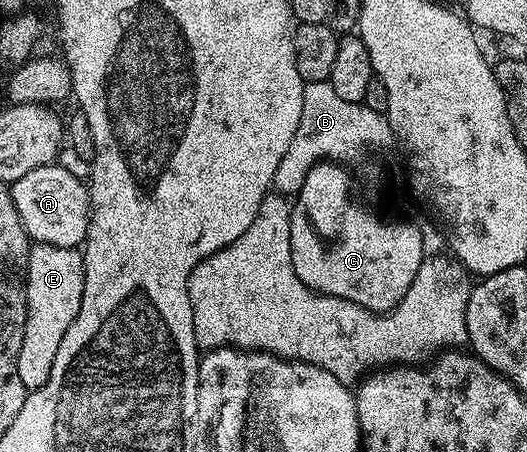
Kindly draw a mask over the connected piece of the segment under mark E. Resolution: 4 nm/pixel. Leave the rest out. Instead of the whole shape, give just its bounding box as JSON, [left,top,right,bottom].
[18,243,84,390]

